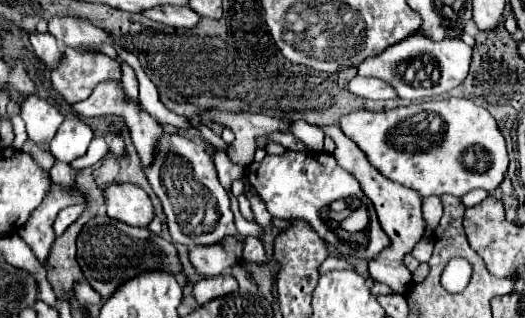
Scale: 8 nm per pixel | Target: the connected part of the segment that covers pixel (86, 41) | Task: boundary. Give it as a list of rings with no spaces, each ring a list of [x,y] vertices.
[[[53,16],[49,20],[49,32],[59,42],[73,48],[87,46],[87,48],[97,50],[99,44],[107,42],[105,30],[97,28],[87,18],[77,18],[77,16]]]

